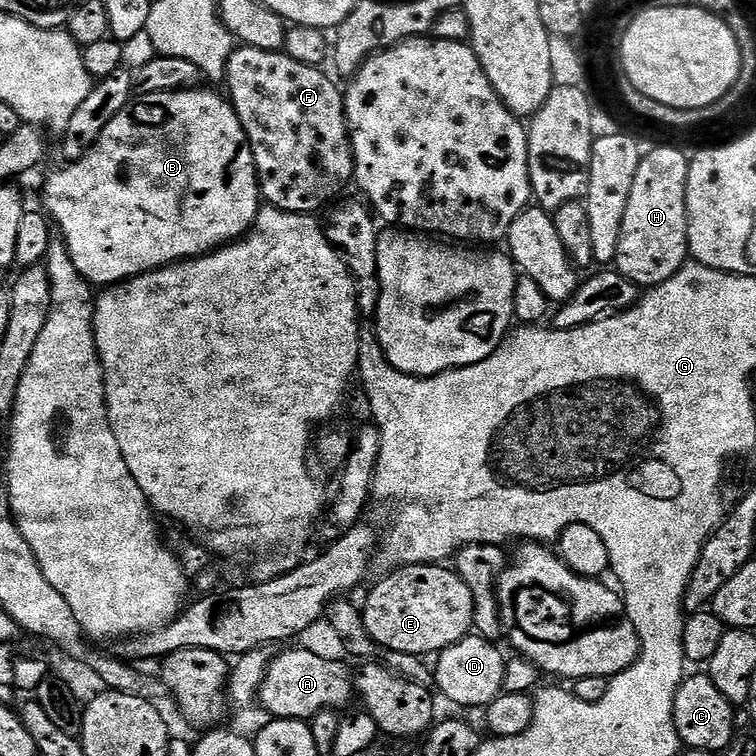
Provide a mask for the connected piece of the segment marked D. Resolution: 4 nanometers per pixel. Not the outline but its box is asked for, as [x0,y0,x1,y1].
[435,634,505,708]

